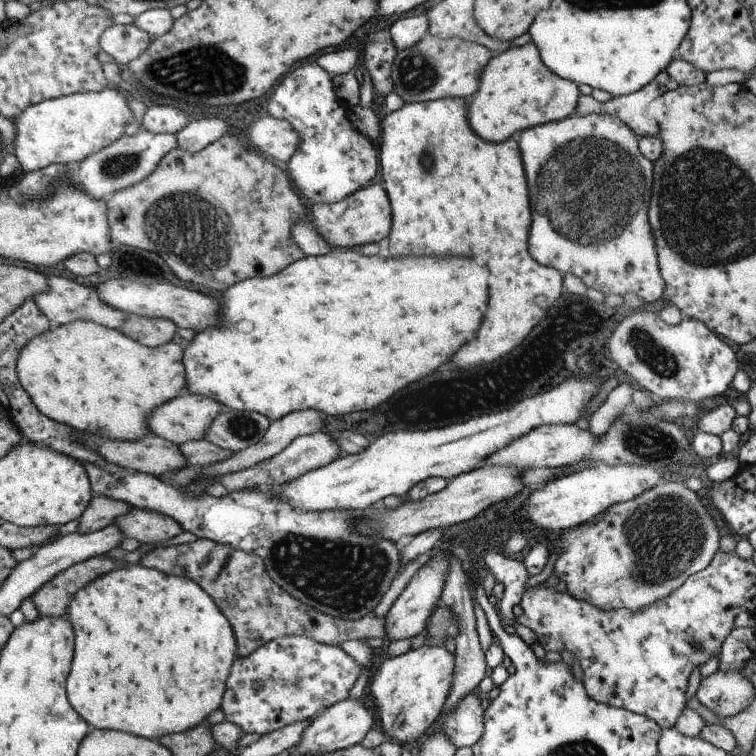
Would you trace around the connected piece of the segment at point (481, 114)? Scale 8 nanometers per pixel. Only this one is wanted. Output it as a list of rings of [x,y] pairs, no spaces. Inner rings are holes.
[[[535,44],[512,46],[507,50],[487,63],[479,88],[472,102],[468,102],[468,122],[484,140],[504,142],[514,132],[565,119],[574,114],[582,96],[577,83],[559,77],[542,64]]]

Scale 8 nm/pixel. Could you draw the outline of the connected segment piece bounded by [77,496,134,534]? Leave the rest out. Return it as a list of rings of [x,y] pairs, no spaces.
[[[105,497],[91,499],[84,514],[79,518],[78,533],[86,534],[106,528],[114,523],[118,517],[127,515],[131,508],[130,503]]]

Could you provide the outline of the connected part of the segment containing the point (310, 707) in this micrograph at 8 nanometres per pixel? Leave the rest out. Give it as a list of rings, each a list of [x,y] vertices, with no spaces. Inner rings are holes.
[[[292,635],[287,637],[278,637],[266,644],[257,648],[253,653],[250,653],[246,658],[237,657],[234,664],[231,666],[231,673],[226,681],[226,690],[221,700],[221,708],[225,714],[225,720],[234,724],[237,724],[245,734],[256,733],[262,736],[263,734],[275,731],[285,726],[290,726],[294,723],[310,721],[316,715],[320,714],[325,708],[332,706],[333,704],[339,703],[344,699],[348,699],[350,689],[354,686],[354,682],[360,678],[362,674],[367,672],[363,666],[355,659],[350,656],[345,650],[336,645],[327,645],[324,643],[316,642],[315,640],[309,639],[302,635]]]

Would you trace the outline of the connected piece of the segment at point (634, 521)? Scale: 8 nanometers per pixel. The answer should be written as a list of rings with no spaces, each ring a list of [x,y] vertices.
[[[662,480],[656,486],[650,490],[643,492],[636,498],[629,501],[612,505],[604,519],[597,524],[584,524],[578,530],[566,533],[560,538],[554,545],[550,547],[562,547],[565,552],[558,558],[556,564],[554,564],[553,573],[561,580],[564,580],[567,584],[567,592],[570,593],[575,599],[584,601],[594,605],[598,609],[612,610],[617,608],[630,609],[631,611],[639,611],[640,609],[647,609],[647,606],[653,605],[668,595],[671,595],[676,589],[680,588],[687,578],[693,574],[699,573],[704,570],[714,555],[719,551],[720,532],[712,520],[712,516],[708,514],[702,500],[698,497],[694,491],[685,488],[682,482],[671,482]]]

